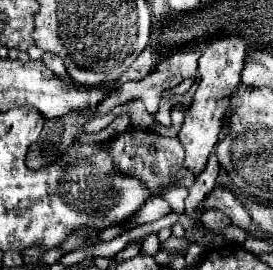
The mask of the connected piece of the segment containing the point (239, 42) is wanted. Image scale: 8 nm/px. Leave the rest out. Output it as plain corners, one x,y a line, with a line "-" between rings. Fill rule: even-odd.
223,34
218,39
213,39
207,46
207,50
203,52
203,56
199,58
199,86
193,96
193,106
189,106
185,114
185,122
179,130
179,140
185,148
185,164
195,174
199,174
205,168
209,154
217,144
217,134
223,126
223,116
229,106
227,100
231,98
233,90
239,86
247,51
244,38
235,34

